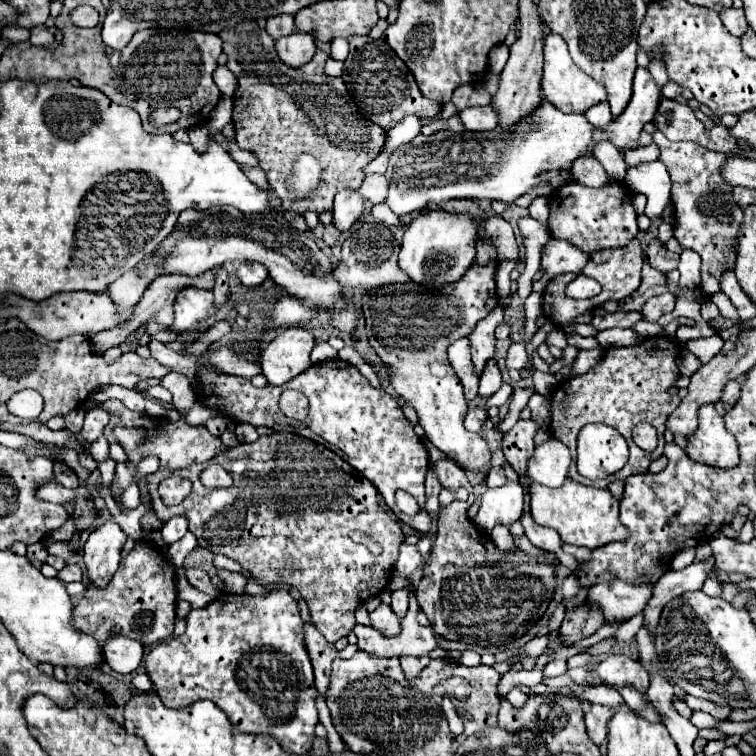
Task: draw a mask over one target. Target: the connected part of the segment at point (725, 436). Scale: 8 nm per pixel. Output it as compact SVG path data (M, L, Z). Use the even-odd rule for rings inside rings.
M706 404L698 410L698 418L700 418L700 424L698 424L696 432L692 434L692 438L686 438L688 440L688 446L686 446L688 458L694 460L694 462L700 462L700 464L706 464L706 466L734 468L738 464L738 442L726 430L726 426L722 422L722 416L718 416L718 412L714 410L712 404Z

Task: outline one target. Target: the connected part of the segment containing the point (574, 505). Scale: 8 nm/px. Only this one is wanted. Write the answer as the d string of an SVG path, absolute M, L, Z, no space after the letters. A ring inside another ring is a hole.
M566 478L566 482L560 488L548 488L532 482L530 496L532 496L530 500L532 518L540 526L554 528L564 544L586 546L594 550L606 546L608 542L624 542L630 536L628 528L618 518L618 500L614 500L610 490L588 488Z

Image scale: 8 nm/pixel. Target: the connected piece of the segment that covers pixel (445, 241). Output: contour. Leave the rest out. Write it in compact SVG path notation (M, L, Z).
M426 210L418 214L404 232L400 250L400 268L418 284L444 286L458 282L474 262L478 226L470 214L452 214L442 210Z

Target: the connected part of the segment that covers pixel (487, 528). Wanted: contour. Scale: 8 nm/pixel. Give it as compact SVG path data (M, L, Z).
M506 482L500 488L488 490L482 496L482 504L478 510L478 526L484 532L492 532L496 524L510 526L522 516L524 506L524 490L518 482Z

